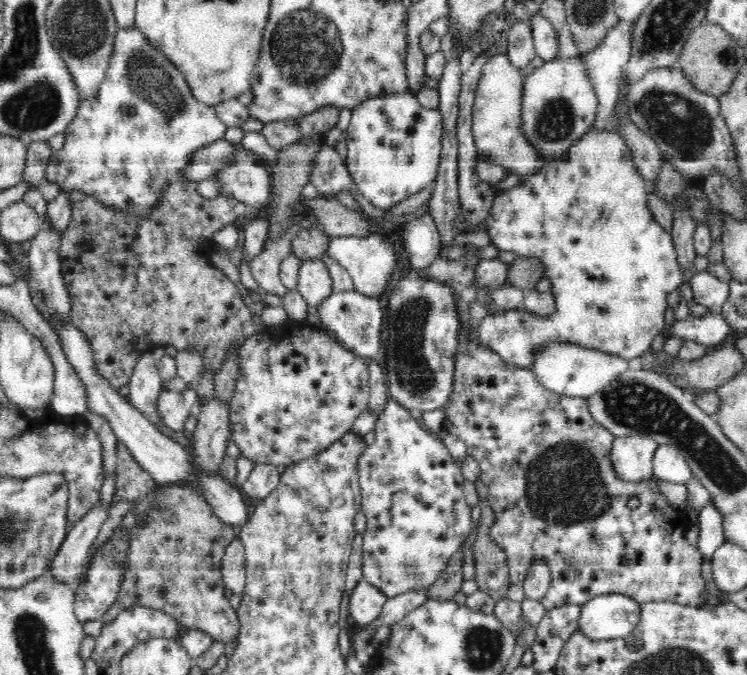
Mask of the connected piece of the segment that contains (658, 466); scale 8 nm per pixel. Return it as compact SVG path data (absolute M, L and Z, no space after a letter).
M659 445L653 458L653 476L670 483L687 484L693 472L676 445Z

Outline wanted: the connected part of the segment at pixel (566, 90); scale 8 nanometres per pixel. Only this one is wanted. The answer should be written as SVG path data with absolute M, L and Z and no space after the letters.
M580 56L544 61L530 73L525 76L525 105L520 114L520 125L528 142L540 150L544 160L555 160L563 157L566 150L593 127L599 108L596 87L589 78L588 66Z

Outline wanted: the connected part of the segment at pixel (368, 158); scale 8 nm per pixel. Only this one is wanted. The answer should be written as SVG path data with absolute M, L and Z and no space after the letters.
M408 91L390 97L372 97L351 109L351 121L346 130L346 165L357 192L378 209L388 209L407 200L432 185L441 160L443 118L437 109L424 108Z

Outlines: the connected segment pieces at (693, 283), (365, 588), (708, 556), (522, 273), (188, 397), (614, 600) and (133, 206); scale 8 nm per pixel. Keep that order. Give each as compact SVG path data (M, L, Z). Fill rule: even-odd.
M707 270L697 272L686 288L691 293L691 301L719 313L729 297L729 283L716 278Z
M363 578L349 596L349 614L358 626L366 626L382 614L386 602L387 596Z
M710 502L703 506L693 518L699 525L698 550L703 555L704 561L711 562L716 548L722 542L726 542L723 535L722 514Z
M517 257L508 266L507 284L526 292L535 290L536 284L546 276L546 267L540 258Z
M162 388L156 407L165 426L180 432L184 431L185 423L197 401L198 394L195 389L188 388L182 393Z
M604 594L580 605L579 630L597 641L628 636L640 620L641 603L624 594Z
M136 26L116 30L107 77L96 94L96 97L80 102L76 118L68 126L62 149L52 152L46 166L46 179L58 184L61 190L80 190L110 210L115 208L137 216L148 216L160 198L164 198L168 182L182 178L192 154L206 144L223 140L227 130L211 106L192 97L184 76L159 49L145 40Z

